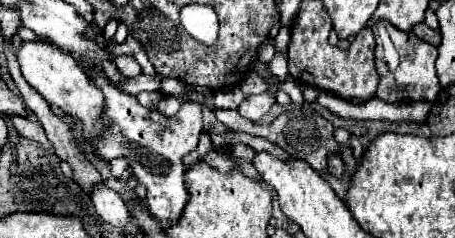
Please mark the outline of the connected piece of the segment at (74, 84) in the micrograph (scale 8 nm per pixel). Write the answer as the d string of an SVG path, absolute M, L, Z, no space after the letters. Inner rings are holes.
M27 41L21 49L17 49L17 59L21 65L21 73L25 81L37 89L51 105L59 107L65 115L77 119L81 123L81 129L85 131L85 139L97 139L101 137L101 125L103 125L103 93L89 81L89 75L77 65L77 61L71 55L61 53L59 49L39 43L39 41Z

